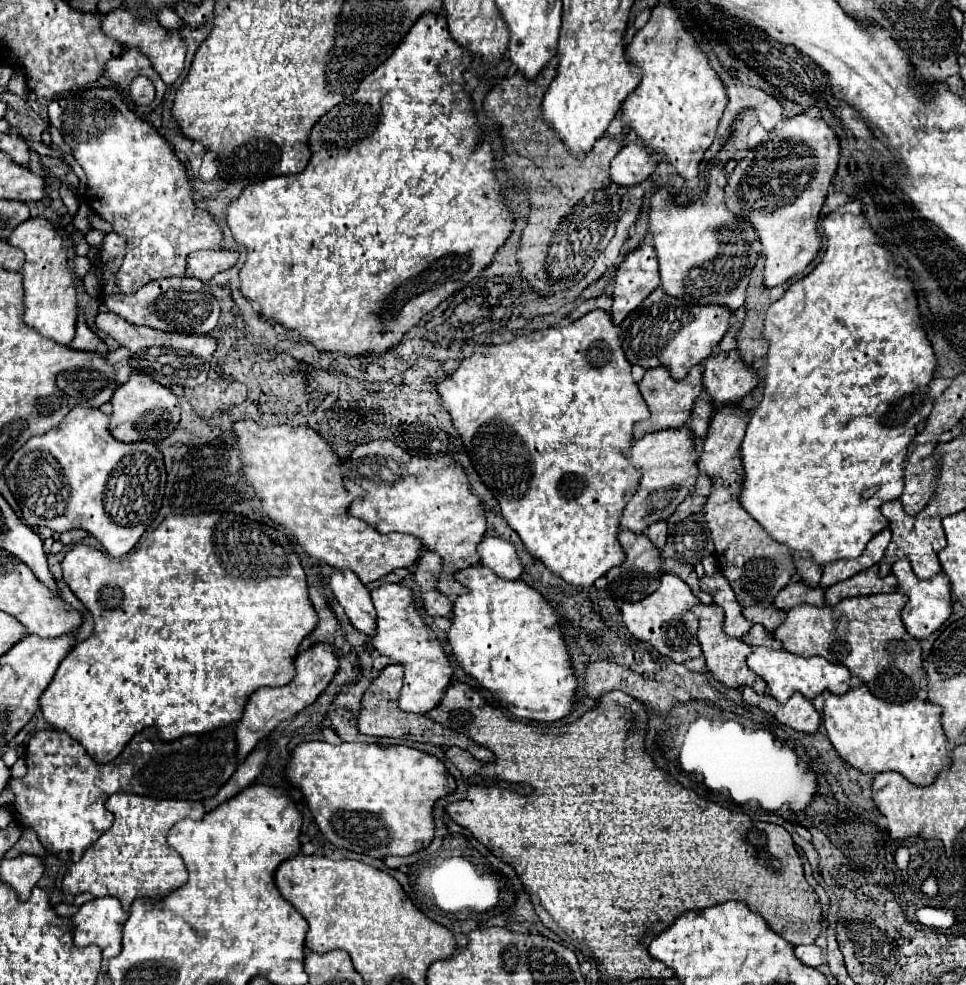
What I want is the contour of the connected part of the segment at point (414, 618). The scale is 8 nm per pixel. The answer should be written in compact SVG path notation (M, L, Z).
M382 585L372 591L372 603L378 611L378 627L376 635L368 637L368 643L382 655L404 665L404 687L398 699L400 709L426 715L438 701L442 701L442 693L446 693L452 679L452 665L434 635L434 631L424 623L420 611L414 605L414 593L406 585Z

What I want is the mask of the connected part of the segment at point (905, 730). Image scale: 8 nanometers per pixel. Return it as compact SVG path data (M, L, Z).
M866 685L854 687L844 695L834 695L830 691L822 693L824 695L824 727L828 731L828 737L838 751L838 755L852 767L860 769L862 773L884 773L884 771L898 771L902 773L910 783L914 785L932 785L934 779L938 777L940 769L950 767L950 743L944 735L940 715L942 711L938 705L932 701L922 701L922 699L912 699L906 703L886 703L878 697L874 697Z

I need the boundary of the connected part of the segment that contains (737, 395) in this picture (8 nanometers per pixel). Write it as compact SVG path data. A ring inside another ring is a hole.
M728 351L728 353L714 353L706 359L704 365L704 391L708 393L710 401L714 405L724 405L724 403L736 403L740 401L746 393L750 393L758 385L758 375L754 369L746 369L742 361L738 361L738 351Z

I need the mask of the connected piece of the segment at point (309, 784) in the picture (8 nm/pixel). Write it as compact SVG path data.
M326 741L302 743L294 749L286 769L290 783L298 785L314 813L322 835L342 849L364 853L376 859L398 855L406 857L426 849L434 839L434 803L456 791L454 777L446 771L444 763L424 751L404 745L368 745L368 743L342 743L330 745Z

